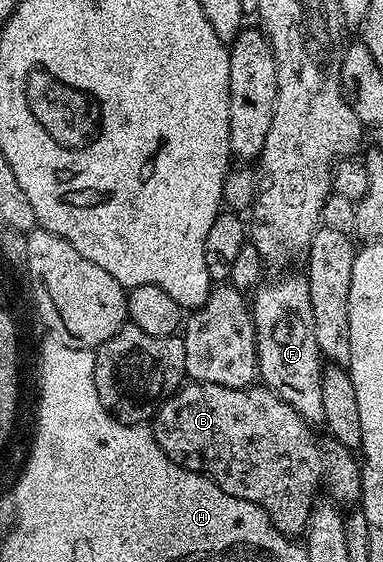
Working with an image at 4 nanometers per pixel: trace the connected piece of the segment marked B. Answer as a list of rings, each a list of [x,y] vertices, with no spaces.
[[[185,382],[179,391],[156,408],[150,426],[152,436],[170,461],[188,471],[199,471],[213,479],[226,493],[258,505],[268,514],[273,525],[289,537],[300,537],[307,532],[308,518],[318,502],[316,494],[323,483],[337,504],[356,505],[360,502],[361,464],[357,456],[335,442],[320,443],[319,437],[312,435],[313,428],[309,423],[263,385],[227,387]]]

